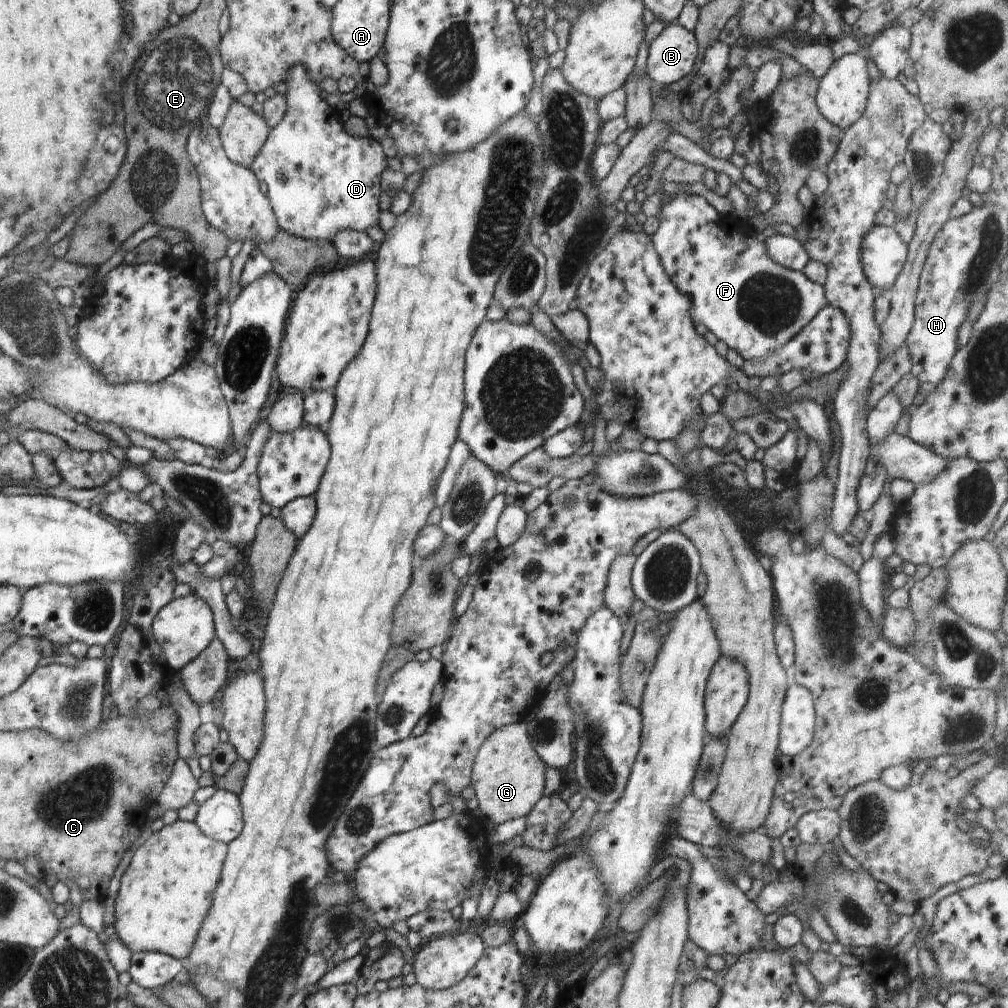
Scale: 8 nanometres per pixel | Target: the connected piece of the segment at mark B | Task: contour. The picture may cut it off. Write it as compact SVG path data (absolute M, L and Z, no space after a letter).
M672 23L666 25L650 44L646 75L656 86L668 88L694 68L697 58L697 38L694 32Z

